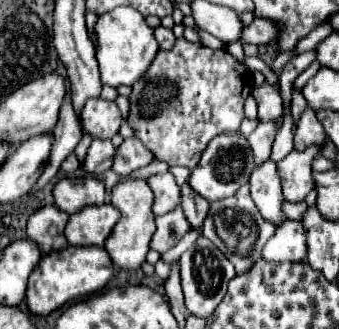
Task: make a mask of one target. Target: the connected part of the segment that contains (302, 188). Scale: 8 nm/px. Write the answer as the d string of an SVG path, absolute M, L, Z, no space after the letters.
M309 146L309 150L287 154L277 166L283 182L283 198L287 202L303 202L305 196L313 190L313 160L321 154L319 146Z

